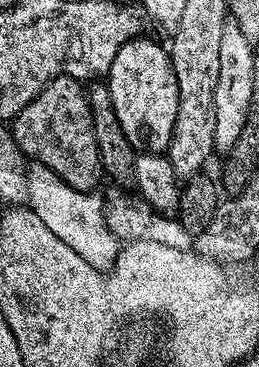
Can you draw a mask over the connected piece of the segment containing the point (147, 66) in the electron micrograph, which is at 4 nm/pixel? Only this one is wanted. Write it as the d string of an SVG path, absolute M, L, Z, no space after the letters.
M148 37L131 38L118 48L118 56L114 56L114 64L110 64L106 75L106 85L110 100L114 100L114 112L118 112L118 124L122 124L122 132L126 132L133 147L144 152L164 152L174 136L178 84L171 53Z

